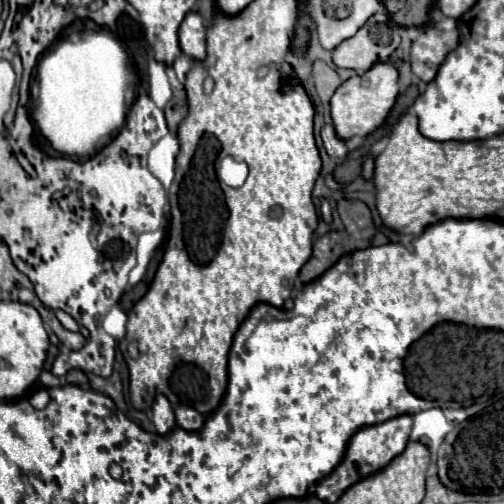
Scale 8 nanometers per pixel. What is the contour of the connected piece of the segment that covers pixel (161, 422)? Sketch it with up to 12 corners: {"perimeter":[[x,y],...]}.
{"perimeter":[[163,395],[153,403],[153,425],[159,435],[175,429],[173,409]]}

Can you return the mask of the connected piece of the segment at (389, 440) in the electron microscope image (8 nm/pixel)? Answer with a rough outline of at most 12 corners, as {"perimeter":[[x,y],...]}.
{"perimeter":[[409,415],[359,429],[343,461],[315,485],[335,503],[405,449]]}

